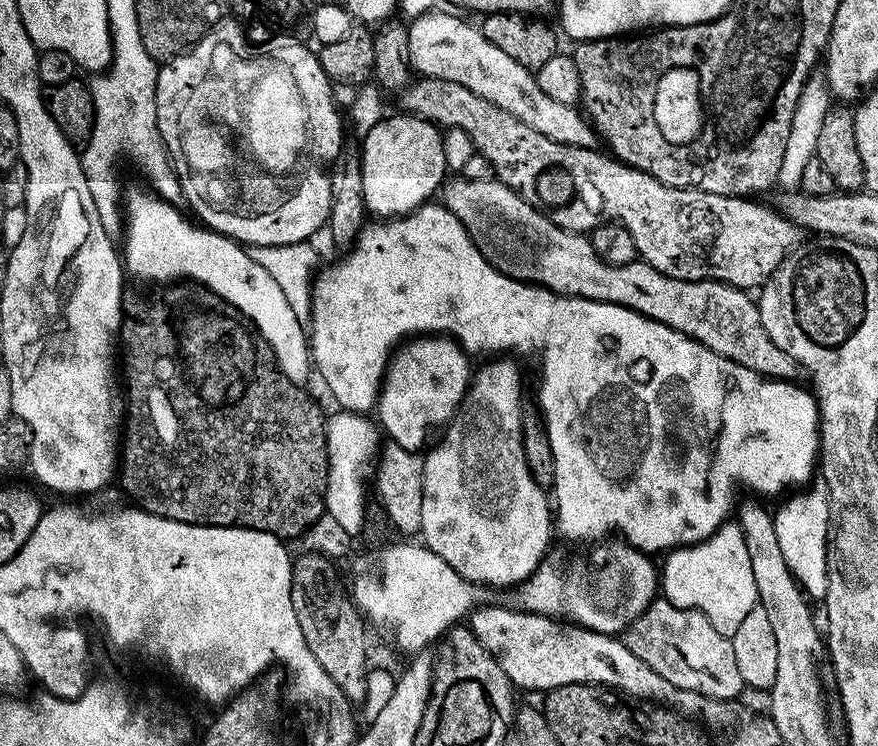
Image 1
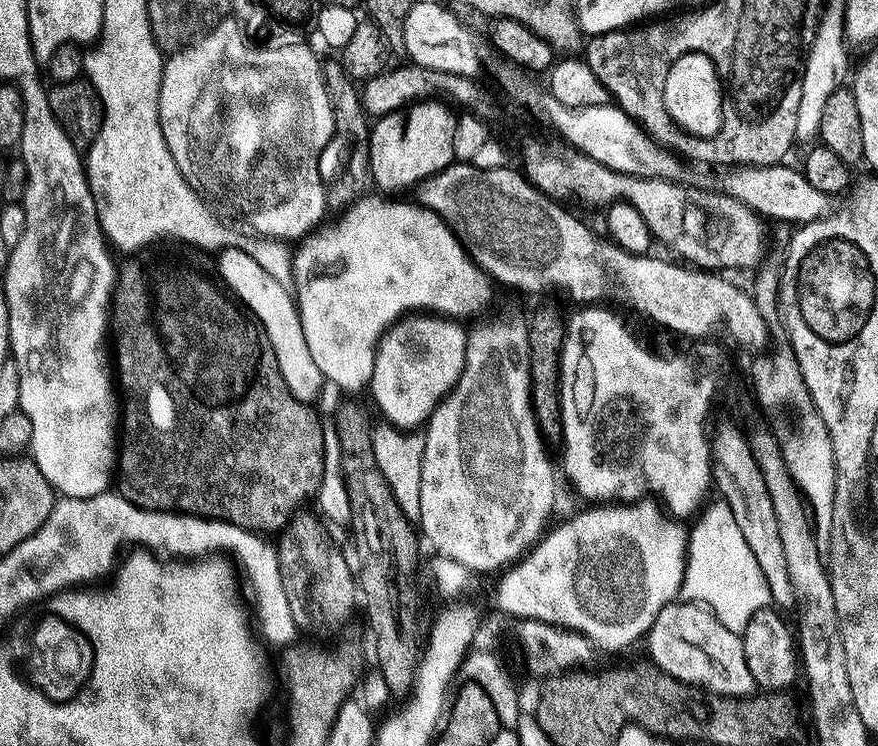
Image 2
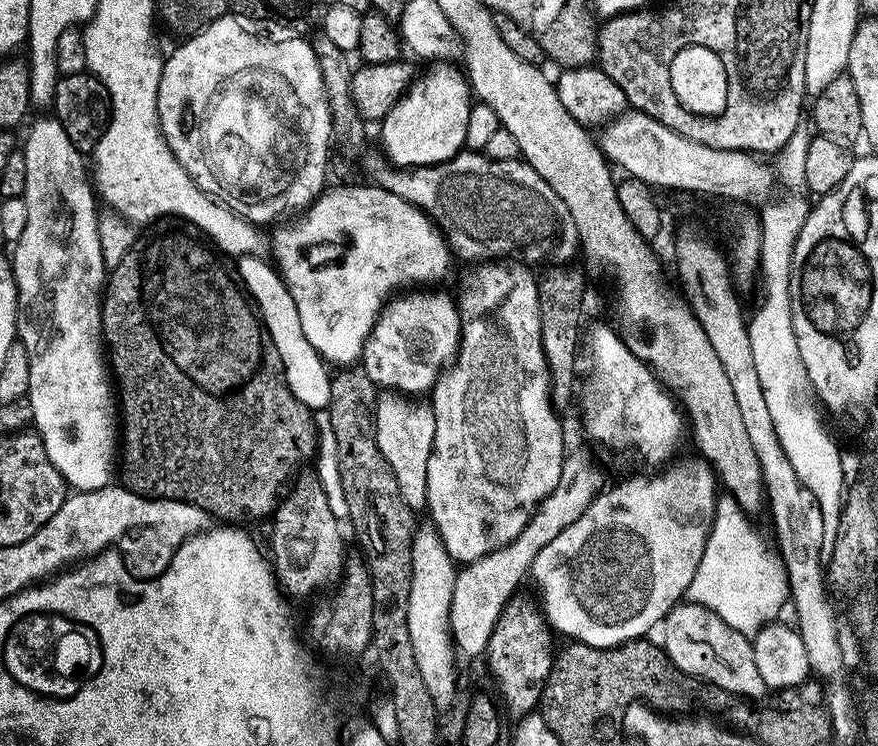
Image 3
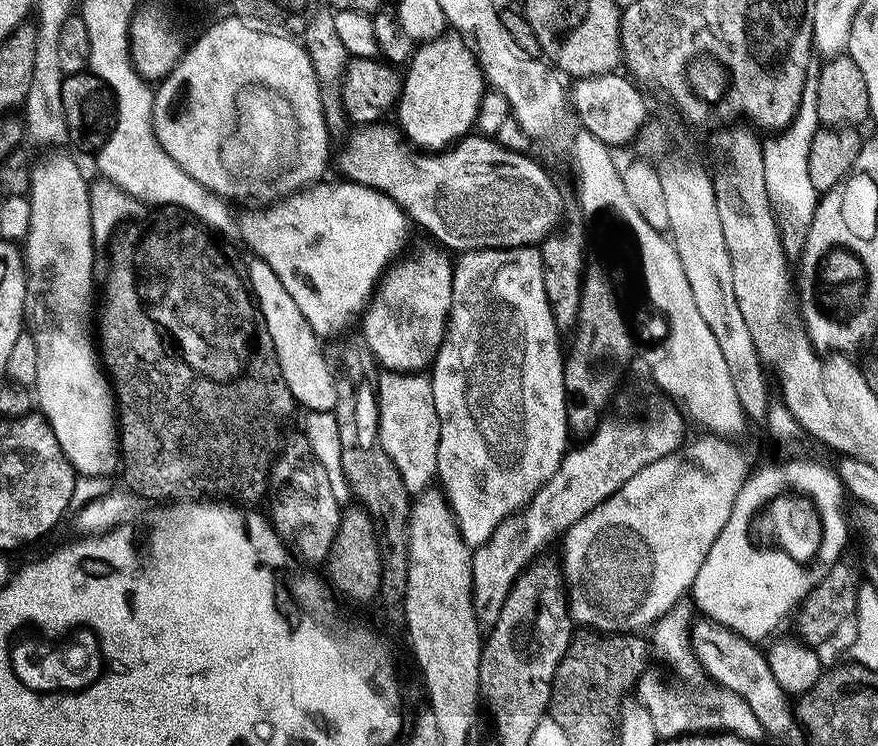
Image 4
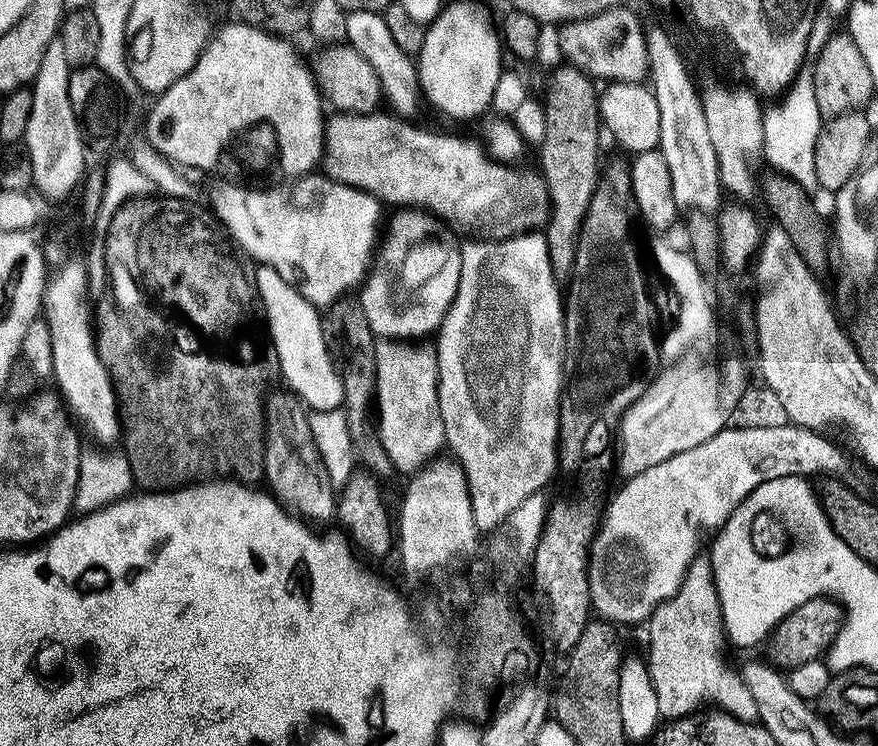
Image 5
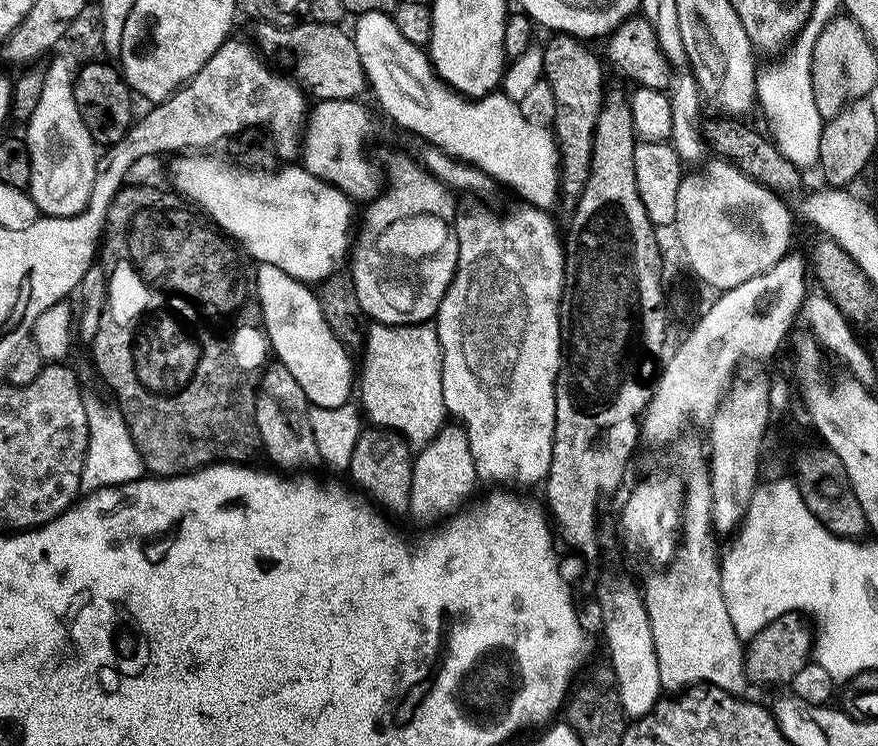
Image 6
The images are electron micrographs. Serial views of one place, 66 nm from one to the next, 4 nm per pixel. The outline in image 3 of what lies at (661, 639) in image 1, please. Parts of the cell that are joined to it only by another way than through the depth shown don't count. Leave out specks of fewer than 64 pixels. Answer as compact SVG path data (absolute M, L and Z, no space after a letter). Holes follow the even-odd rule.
M681 602L664 617L663 628L664 653L687 676L698 676L735 696L756 698L752 696L765 695L762 674L758 674L758 665L754 662L752 640L726 626L726 622L722 622L716 612L705 608L703 604Z

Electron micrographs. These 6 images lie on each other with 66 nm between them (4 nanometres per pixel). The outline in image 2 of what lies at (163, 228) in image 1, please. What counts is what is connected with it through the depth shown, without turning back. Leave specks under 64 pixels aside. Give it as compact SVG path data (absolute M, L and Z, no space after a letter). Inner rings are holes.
M225 248L219 253L218 258L220 258L218 268L221 276L225 280L223 280L223 283L262 322L266 334L274 346L274 354L278 358L278 366L282 370L282 378L286 382L290 394L294 398L305 402L315 401L315 396L323 388L326 388L326 381L324 375L318 370L318 366L314 366L314 358L310 358L310 346L306 346L306 334L302 330L300 312L296 308L293 293L289 289L283 288L274 278L270 278L270 274L266 274L266 270L262 270L262 266L258 266L258 262L254 262L254 258L250 258L250 254L246 254L241 248Z

